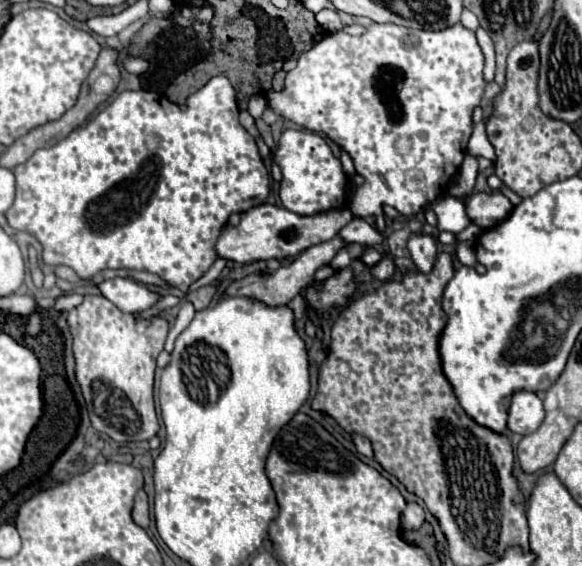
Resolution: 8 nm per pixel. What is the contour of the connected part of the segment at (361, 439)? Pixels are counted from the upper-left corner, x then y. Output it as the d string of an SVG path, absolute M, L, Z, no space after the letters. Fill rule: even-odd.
M353 434L353 442L357 446L357 452L361 452L363 456L367 458L373 458L373 448L371 448L371 442L365 438L365 436L359 436L359 434Z

